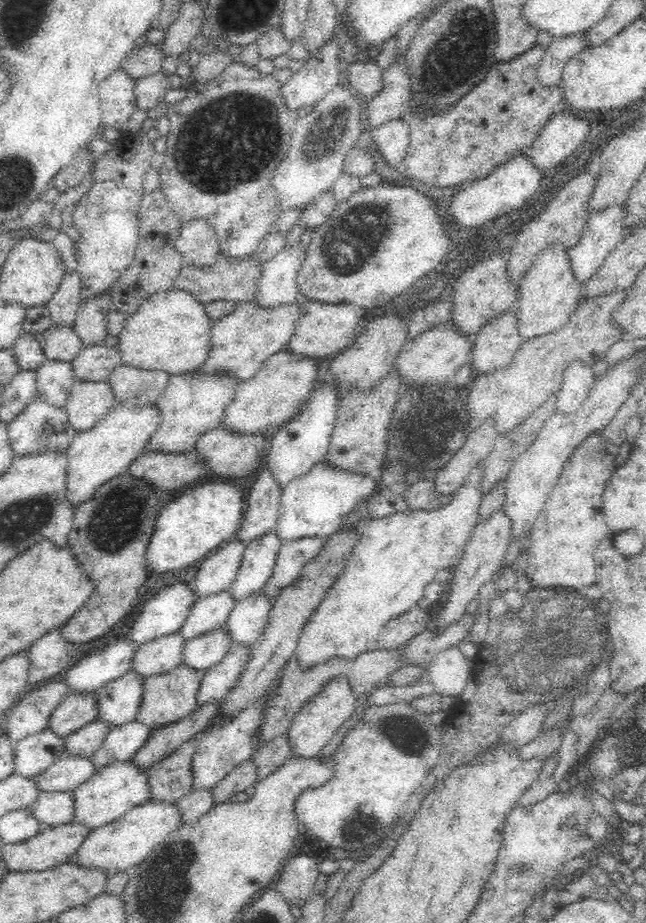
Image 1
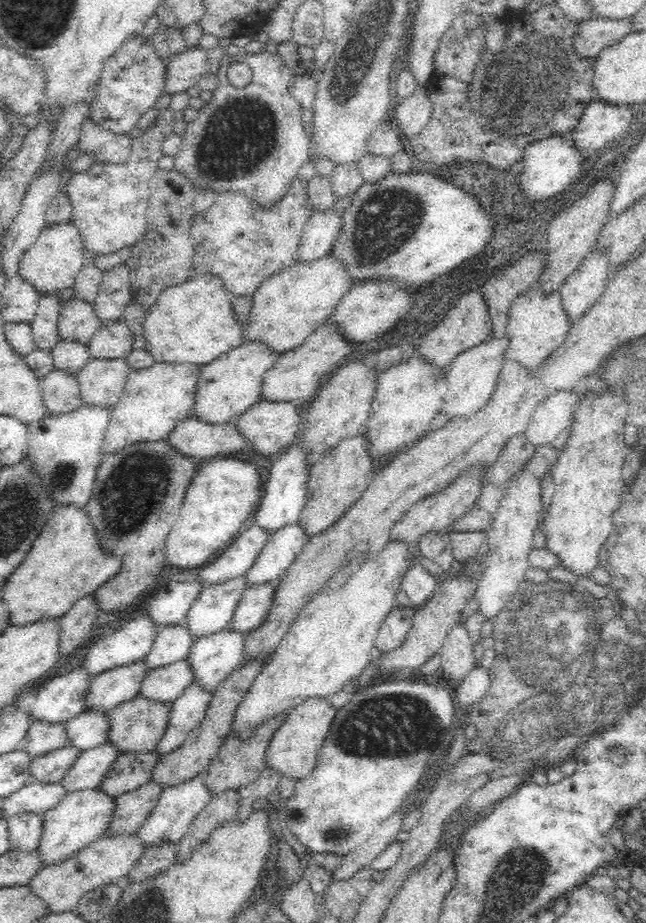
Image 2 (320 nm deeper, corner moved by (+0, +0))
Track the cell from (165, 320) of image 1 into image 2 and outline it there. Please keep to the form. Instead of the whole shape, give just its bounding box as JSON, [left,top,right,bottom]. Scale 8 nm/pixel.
[142,274,243,366]

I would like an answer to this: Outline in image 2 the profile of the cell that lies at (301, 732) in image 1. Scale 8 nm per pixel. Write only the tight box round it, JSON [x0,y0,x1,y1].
[266,696,338,779]

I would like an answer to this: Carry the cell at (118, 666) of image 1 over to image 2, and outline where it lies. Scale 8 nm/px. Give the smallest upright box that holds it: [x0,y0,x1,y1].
[31,665,94,721]

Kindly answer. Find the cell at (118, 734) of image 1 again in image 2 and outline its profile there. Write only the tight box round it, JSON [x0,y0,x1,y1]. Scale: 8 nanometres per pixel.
[60,740,120,792]

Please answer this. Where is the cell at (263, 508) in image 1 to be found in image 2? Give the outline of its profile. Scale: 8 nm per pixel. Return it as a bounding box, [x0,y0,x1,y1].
[192,522,269,585]

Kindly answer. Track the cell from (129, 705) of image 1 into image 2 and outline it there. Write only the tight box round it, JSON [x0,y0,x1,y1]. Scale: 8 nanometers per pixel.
[66,709,110,750]

